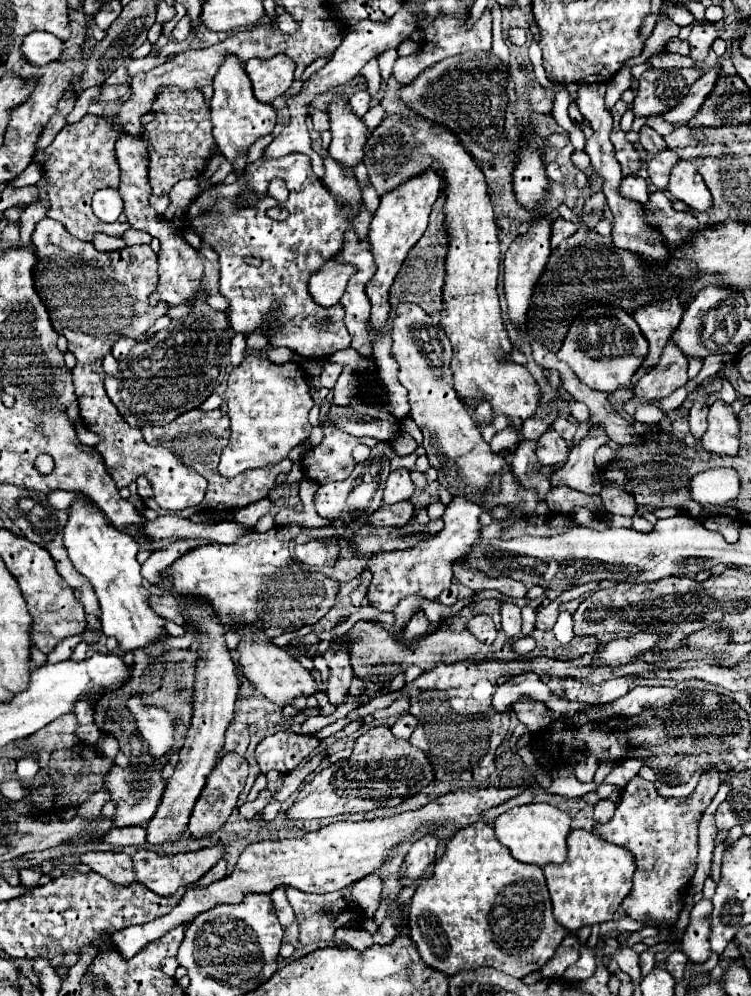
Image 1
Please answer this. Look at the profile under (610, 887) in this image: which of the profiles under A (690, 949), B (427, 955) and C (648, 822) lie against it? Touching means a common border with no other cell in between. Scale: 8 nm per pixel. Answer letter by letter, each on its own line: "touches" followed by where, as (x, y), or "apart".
A: apart
B: touches (551, 903)
C: touches (631, 855)

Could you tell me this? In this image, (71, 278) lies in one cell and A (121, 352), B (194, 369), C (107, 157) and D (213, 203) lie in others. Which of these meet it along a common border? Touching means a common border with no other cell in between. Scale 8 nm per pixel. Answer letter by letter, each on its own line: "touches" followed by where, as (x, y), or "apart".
A: touches (118, 338)
B: touches (116, 407)
C: touches (68, 231)
D: apart

